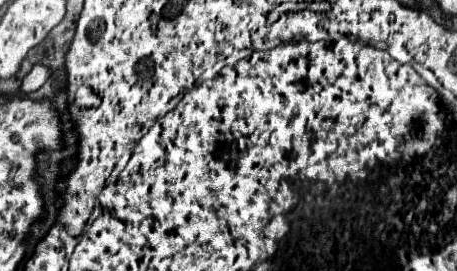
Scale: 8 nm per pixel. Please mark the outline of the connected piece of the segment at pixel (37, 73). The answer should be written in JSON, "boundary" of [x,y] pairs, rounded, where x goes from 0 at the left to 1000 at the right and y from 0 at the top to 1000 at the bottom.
{"boundary":[[[77,240],[77,247],[68,255],[68,269],[50,292],[46,336],[55,336],[55,343],[72,343],[72,336],[81,336],[81,328],[107,292],[107,277],[112,277],[112,262],[107,262],[103,247],[94,247],[94,240]]]}

